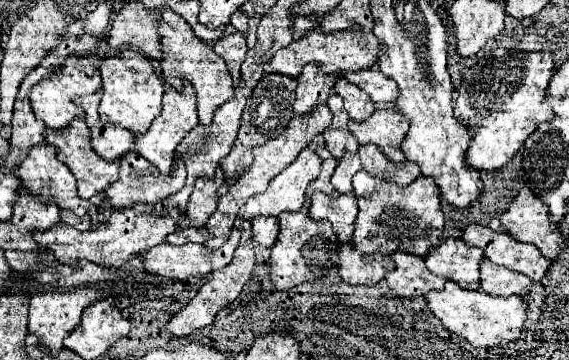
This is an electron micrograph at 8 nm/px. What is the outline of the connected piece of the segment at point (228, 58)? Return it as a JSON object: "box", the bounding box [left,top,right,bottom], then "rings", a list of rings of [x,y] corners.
{"box":[213,32,247,86],"rings":[[[233,32],[229,36],[223,36],[213,44],[213,52],[225,60],[229,74],[233,78],[233,84],[237,86],[239,84],[239,66],[245,60],[245,52],[247,52],[245,36],[241,32]]]}

